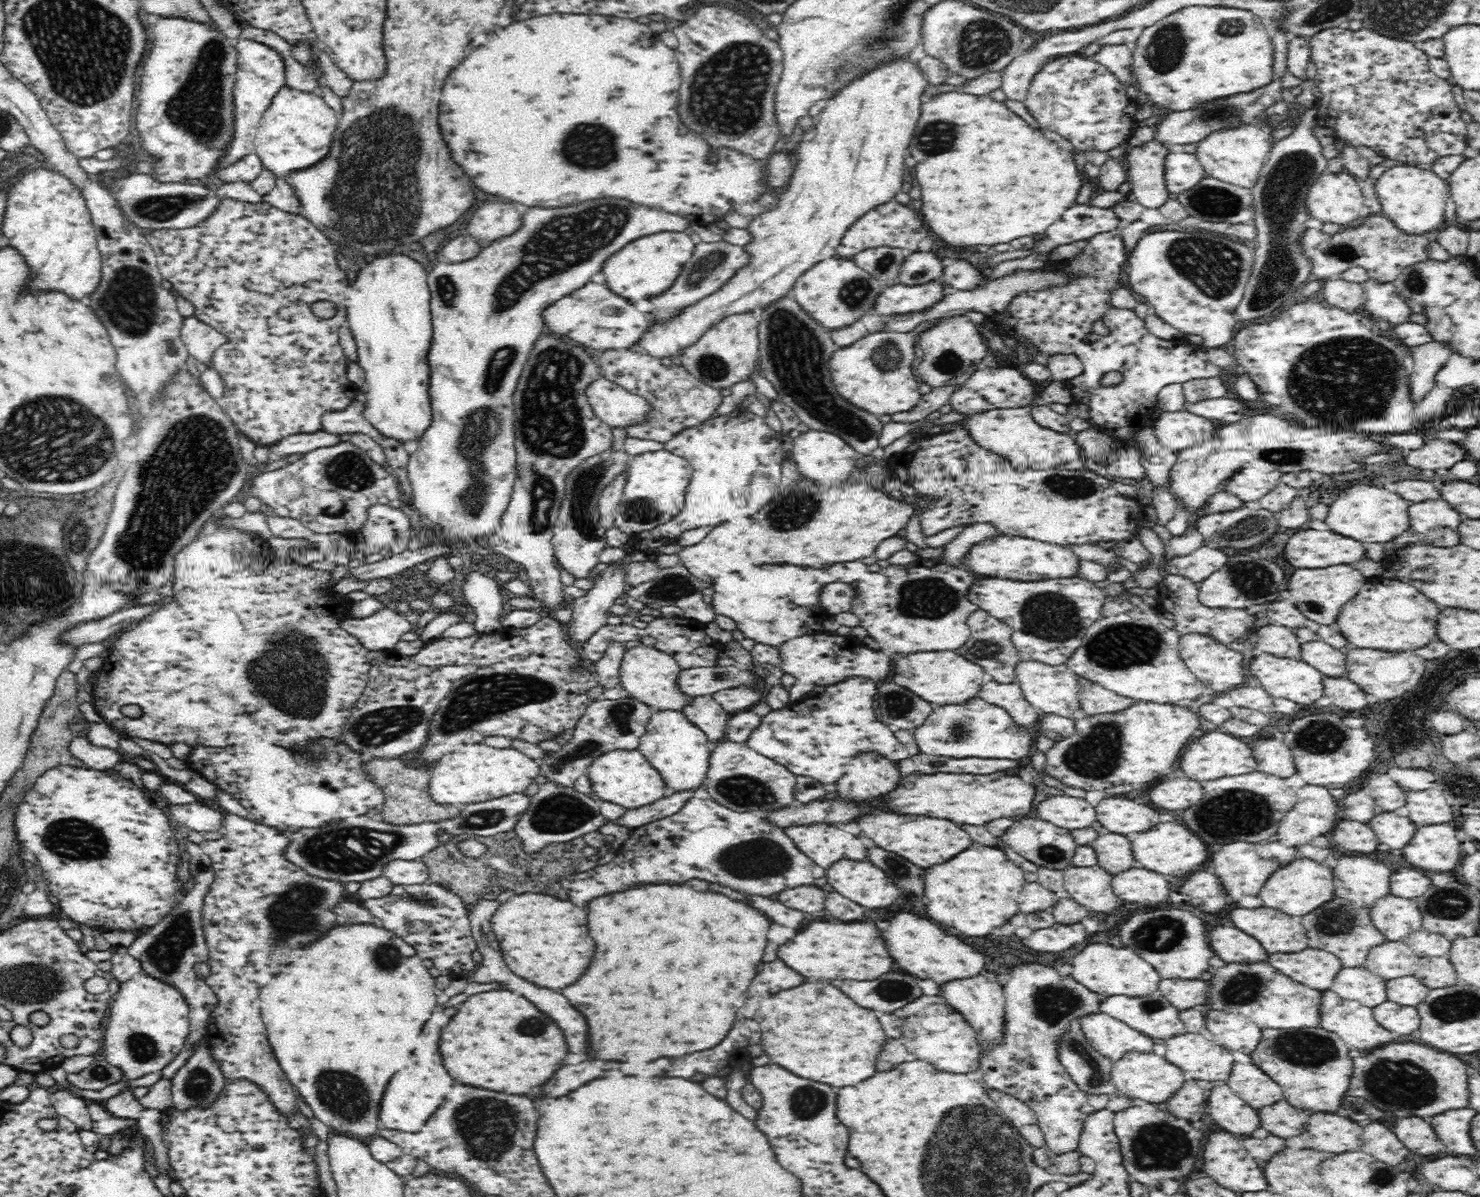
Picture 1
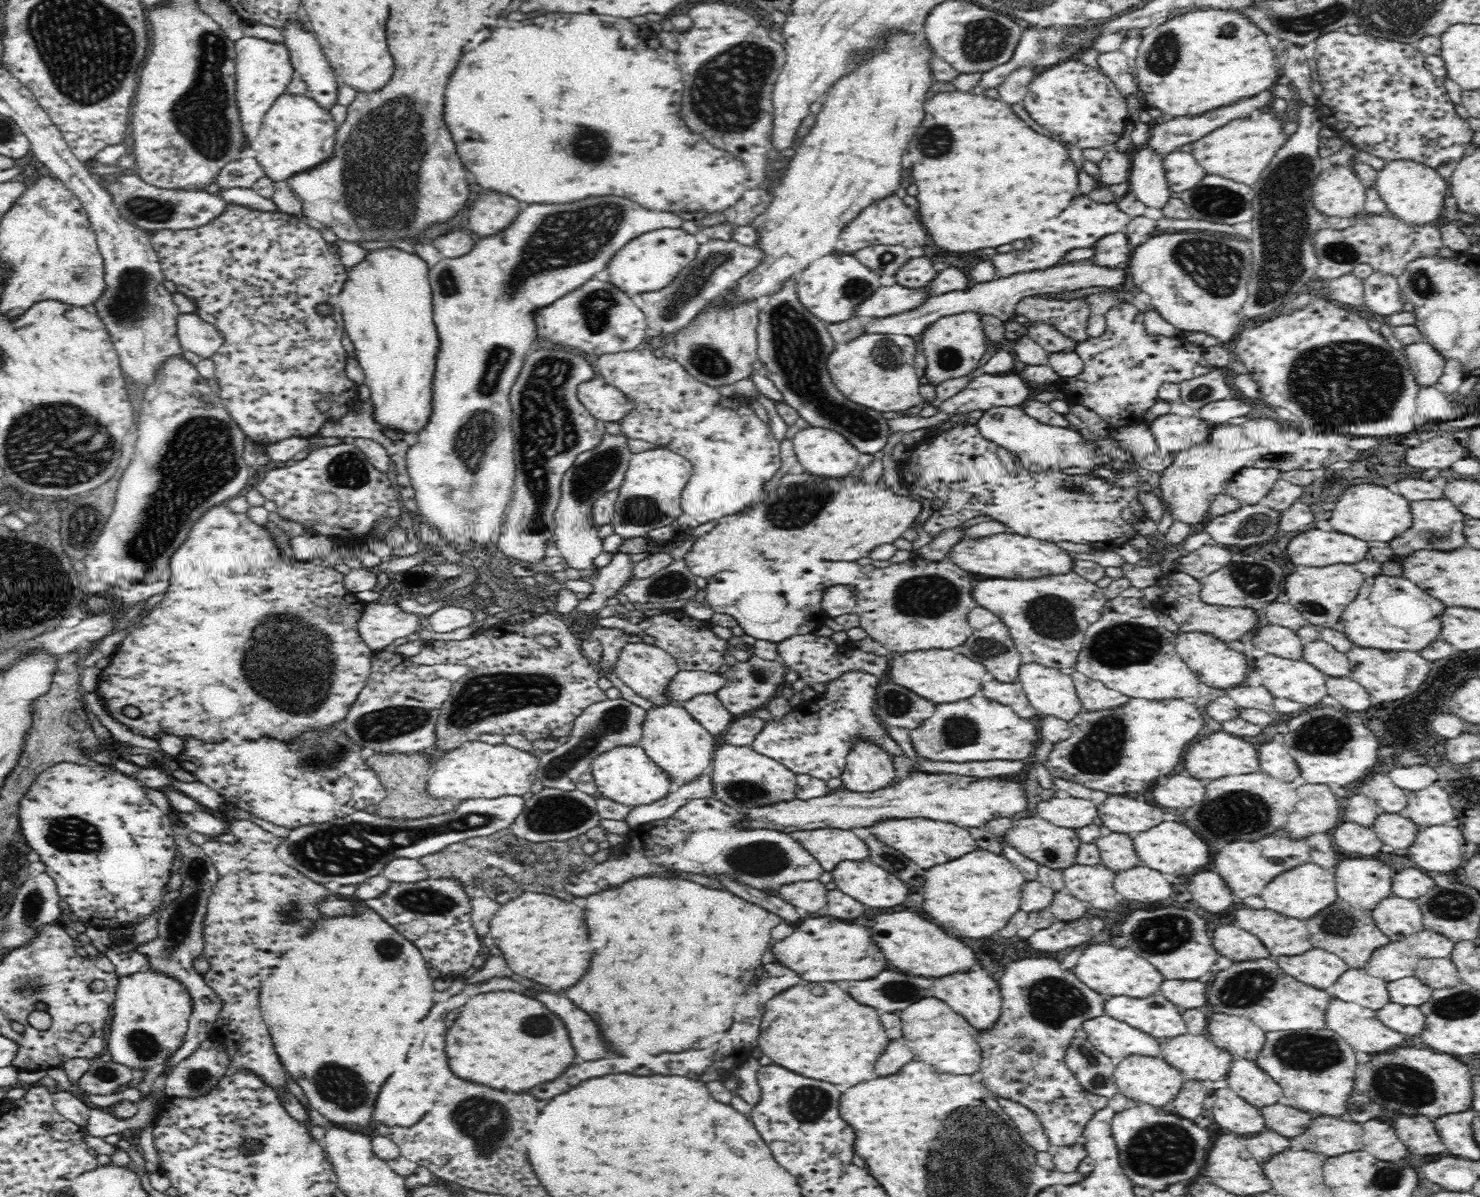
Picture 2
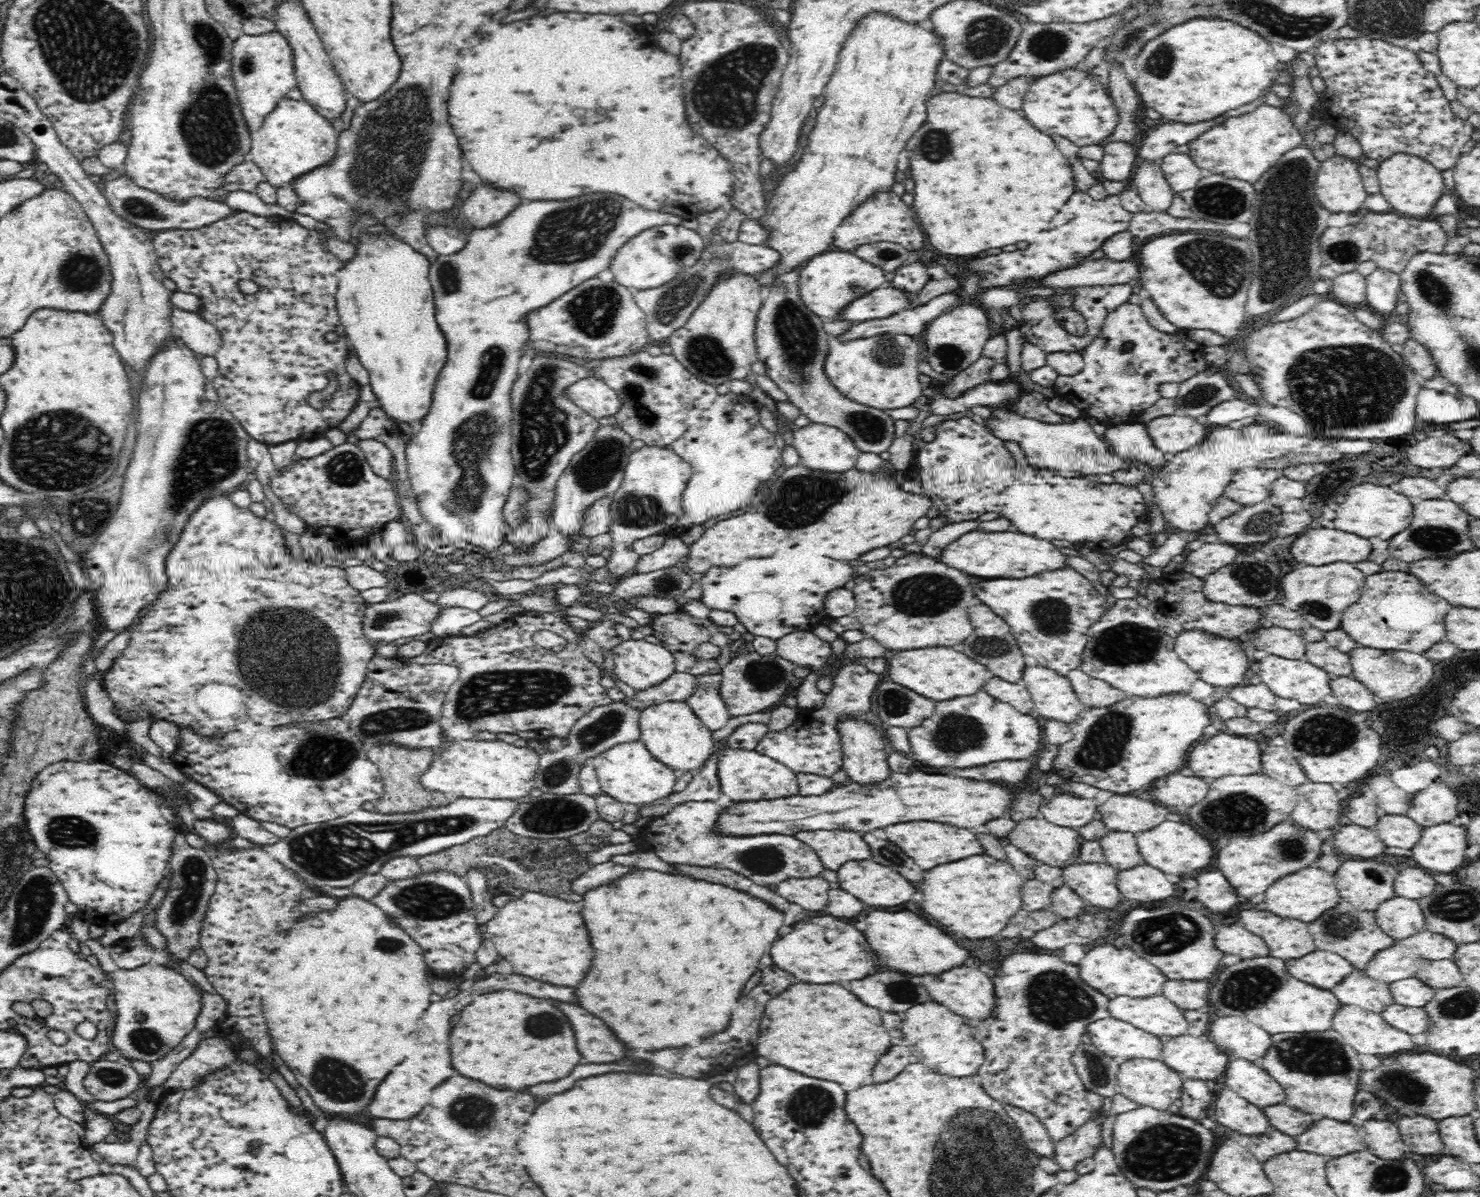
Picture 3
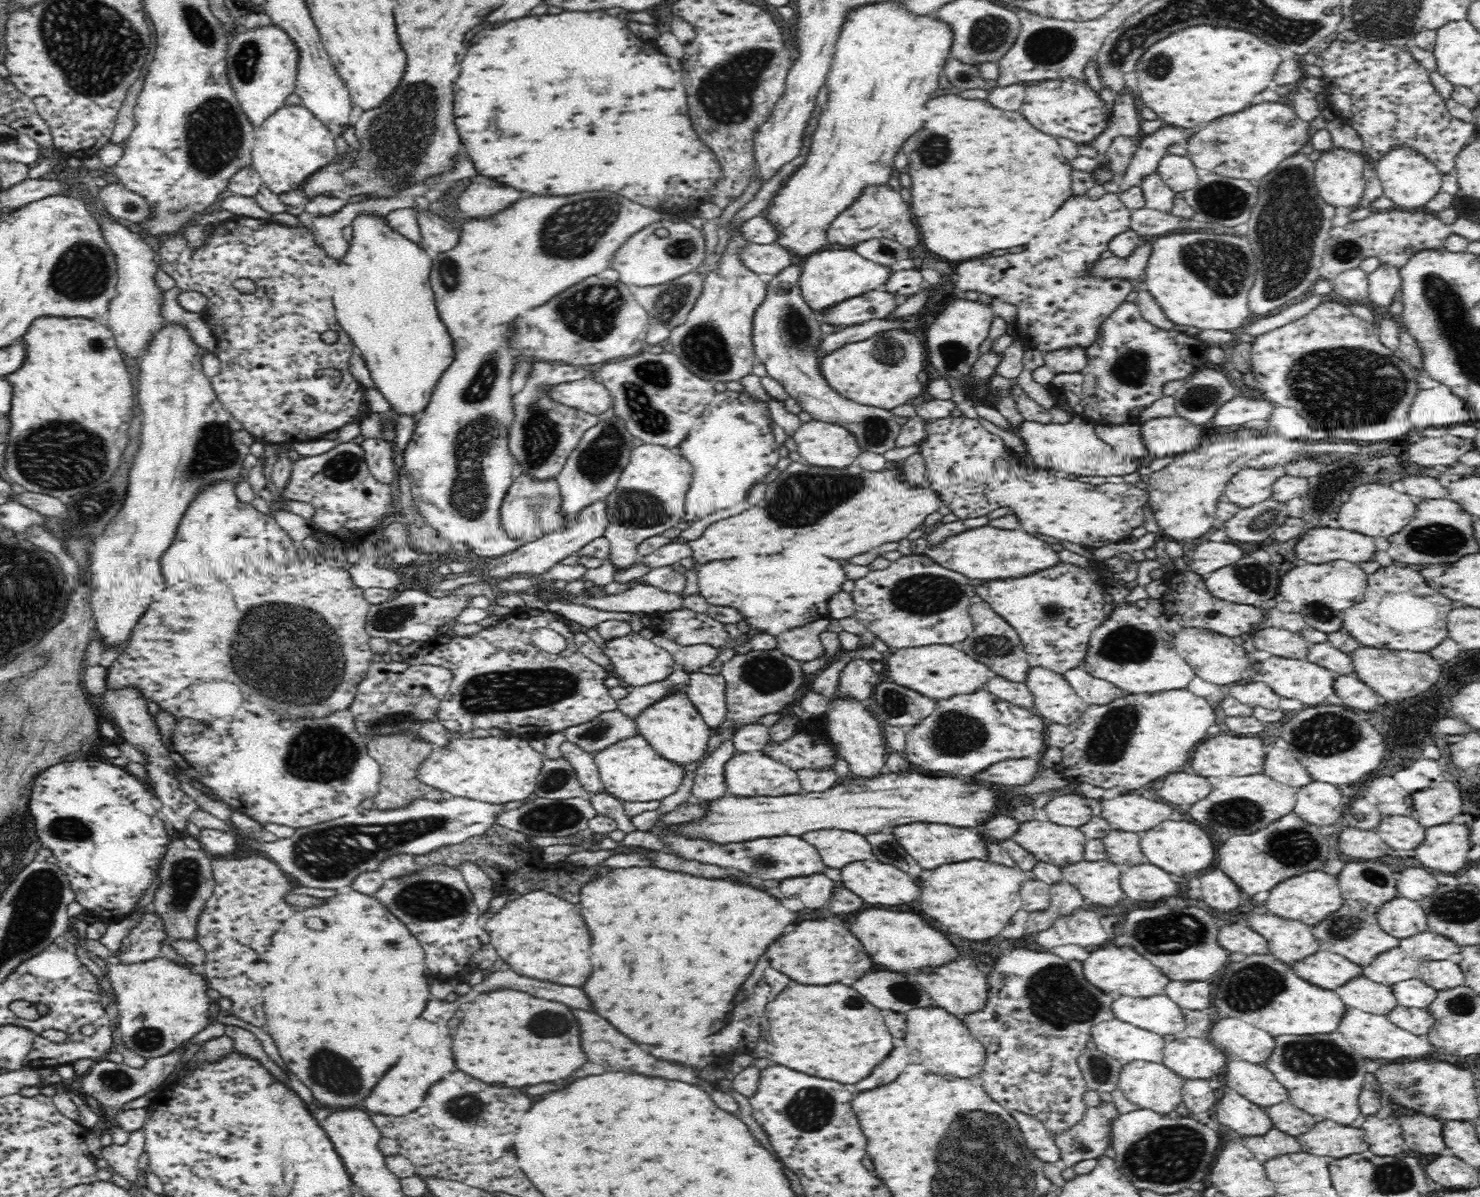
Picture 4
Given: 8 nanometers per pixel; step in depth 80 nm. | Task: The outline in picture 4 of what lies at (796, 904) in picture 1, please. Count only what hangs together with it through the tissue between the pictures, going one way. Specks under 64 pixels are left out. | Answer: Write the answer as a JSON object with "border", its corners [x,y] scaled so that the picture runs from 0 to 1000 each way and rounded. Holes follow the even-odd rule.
{"border":[[[548,730],[532,734],[527,737],[525,746],[528,749],[542,752],[546,759],[554,759],[561,752],[564,740],[564,735],[558,730]]]}

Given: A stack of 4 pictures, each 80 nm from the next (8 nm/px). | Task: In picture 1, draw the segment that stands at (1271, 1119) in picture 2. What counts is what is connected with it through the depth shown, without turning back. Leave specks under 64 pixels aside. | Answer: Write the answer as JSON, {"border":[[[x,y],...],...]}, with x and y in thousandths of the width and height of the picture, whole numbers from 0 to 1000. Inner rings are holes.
{"border":[[[862,921],[857,926],[851,926],[851,934],[853,934],[853,941],[865,949],[865,951],[872,951],[872,949],[877,949],[882,944],[884,939],[884,929],[873,926],[869,921]]]}

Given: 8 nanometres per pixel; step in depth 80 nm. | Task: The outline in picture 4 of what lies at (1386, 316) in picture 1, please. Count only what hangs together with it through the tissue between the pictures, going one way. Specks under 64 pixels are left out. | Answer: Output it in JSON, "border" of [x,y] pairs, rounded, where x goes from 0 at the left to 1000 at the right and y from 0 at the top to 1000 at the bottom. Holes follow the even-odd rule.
{"border":[[[934,221],[924,231],[924,254],[939,256],[944,250],[947,241],[947,224],[941,221]]]}

